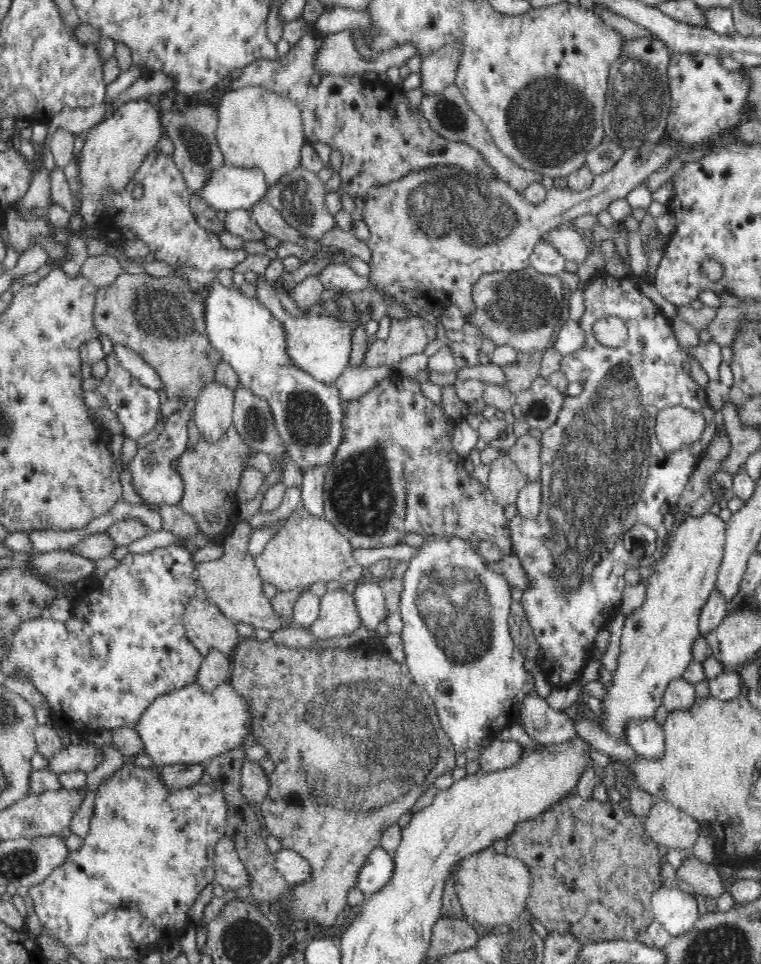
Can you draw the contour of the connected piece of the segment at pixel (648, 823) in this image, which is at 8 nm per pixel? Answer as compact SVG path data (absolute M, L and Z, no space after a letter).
M655 800L644 823L647 836L657 845L690 849L698 840L698 821L666 800Z

